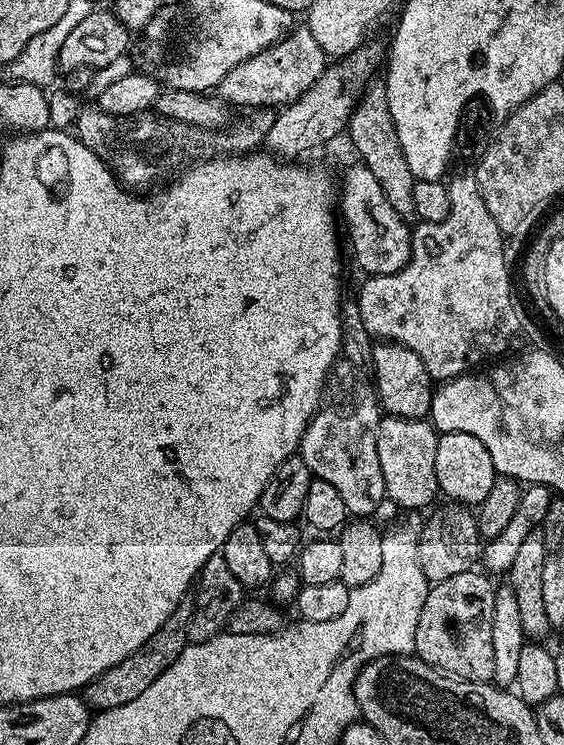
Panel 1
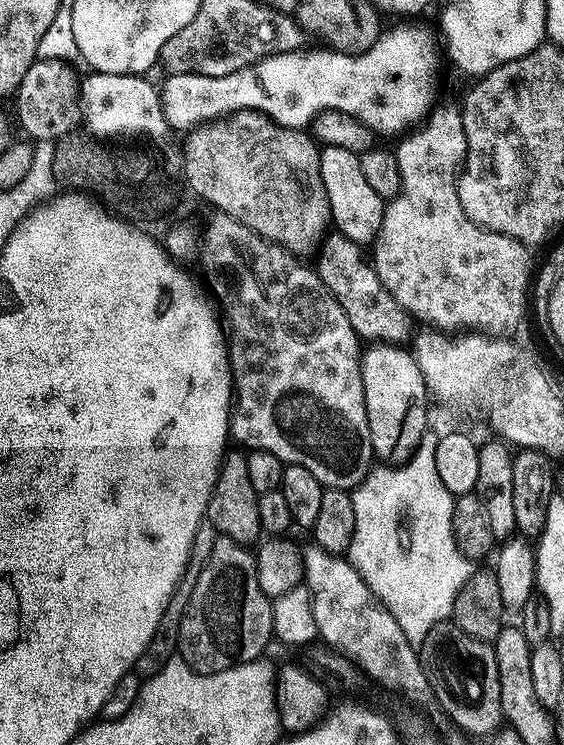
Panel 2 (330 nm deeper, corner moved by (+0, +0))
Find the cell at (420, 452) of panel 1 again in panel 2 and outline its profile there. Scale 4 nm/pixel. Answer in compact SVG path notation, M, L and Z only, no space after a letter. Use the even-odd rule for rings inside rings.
M372 342L363 349L360 374L364 383L364 405L375 459L380 462L407 460L430 428L430 388L424 383L424 375L417 367L415 357L407 347Z

